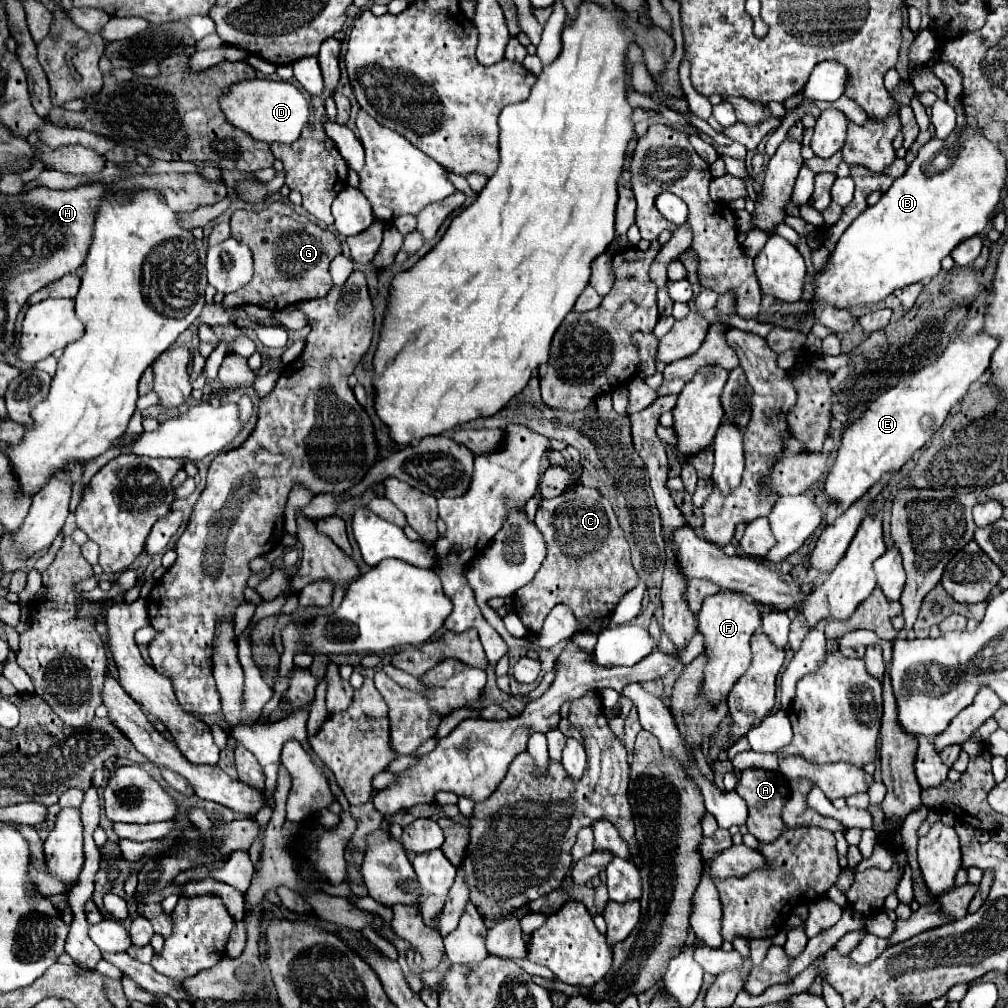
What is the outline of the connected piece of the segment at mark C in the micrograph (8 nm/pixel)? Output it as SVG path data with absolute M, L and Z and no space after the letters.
M579 486L579 488L571 488L569 492L553 498L553 500L543 500L537 508L535 524L539 526L539 530L545 536L549 554L547 554L547 560L543 562L541 570L535 574L535 578L529 584L525 584L523 588L519 588L519 592L515 592L515 596L513 596L513 612L521 618L521 622L525 624L525 628L531 634L539 634L539 630L543 628L543 620L557 604L569 606L573 610L579 626L587 628L597 618L611 616L615 606L619 604L619 600L629 590L633 590L637 586L639 578L637 578L631 558L629 558L629 542L625 540L623 530L617 524L617 516L613 512L609 500L605 496L601 496L595 488Z

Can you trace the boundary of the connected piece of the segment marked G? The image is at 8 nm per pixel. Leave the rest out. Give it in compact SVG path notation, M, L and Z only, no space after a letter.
M273 202L261 212L237 210L231 216L231 236L251 248L255 258L255 274L245 288L225 294L225 308L257 304L277 312L301 300L323 298L331 290L333 282L329 264L341 254L341 242L333 232L297 214L289 204Z

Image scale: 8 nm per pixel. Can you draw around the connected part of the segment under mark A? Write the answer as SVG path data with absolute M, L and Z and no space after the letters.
M743 770L739 774L735 792L741 794L747 802L749 834L753 834L759 842L773 842L785 830L785 824L781 820L781 810L783 810L783 804L789 800L789 794L791 794L787 778L777 770Z

